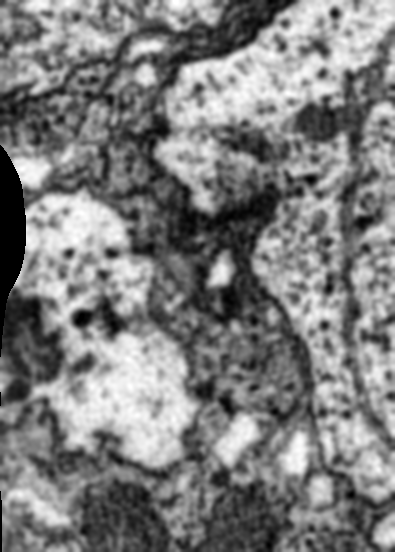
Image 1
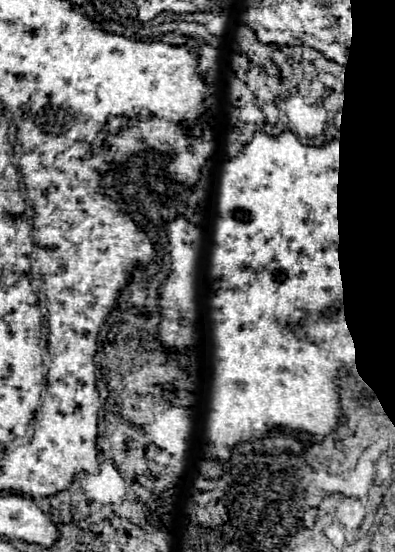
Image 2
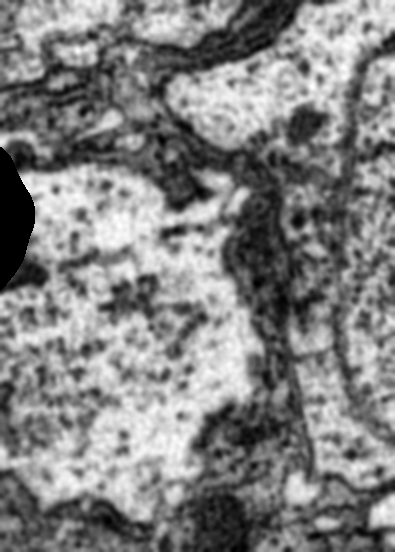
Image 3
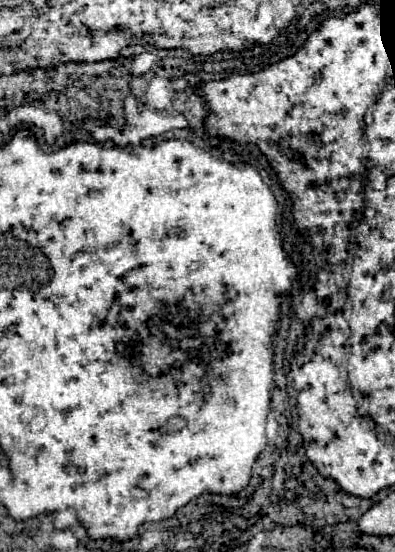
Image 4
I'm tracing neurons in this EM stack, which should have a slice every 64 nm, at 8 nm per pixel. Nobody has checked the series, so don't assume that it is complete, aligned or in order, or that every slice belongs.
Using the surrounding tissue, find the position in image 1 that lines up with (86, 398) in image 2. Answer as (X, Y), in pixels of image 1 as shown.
(325, 406)

